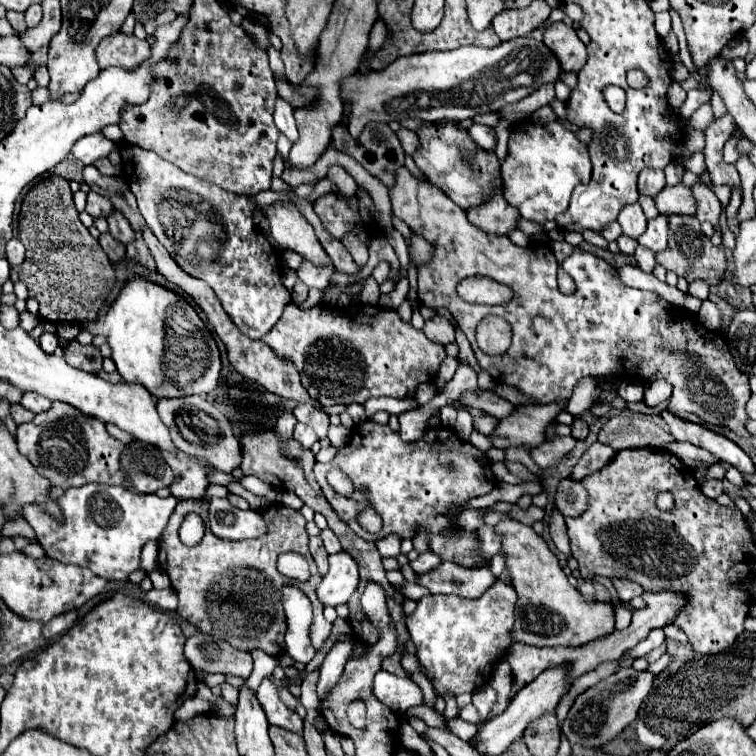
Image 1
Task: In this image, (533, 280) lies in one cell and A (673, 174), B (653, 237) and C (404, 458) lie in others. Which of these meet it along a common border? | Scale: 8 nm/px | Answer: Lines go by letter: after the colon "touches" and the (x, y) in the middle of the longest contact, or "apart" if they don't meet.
A: apart
B: apart
C: apart

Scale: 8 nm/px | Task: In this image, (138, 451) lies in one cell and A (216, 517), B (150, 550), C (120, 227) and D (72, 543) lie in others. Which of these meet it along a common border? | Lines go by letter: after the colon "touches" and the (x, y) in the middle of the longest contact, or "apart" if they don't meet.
A: apart
B: apart
C: apart
D: touches (142, 493)

